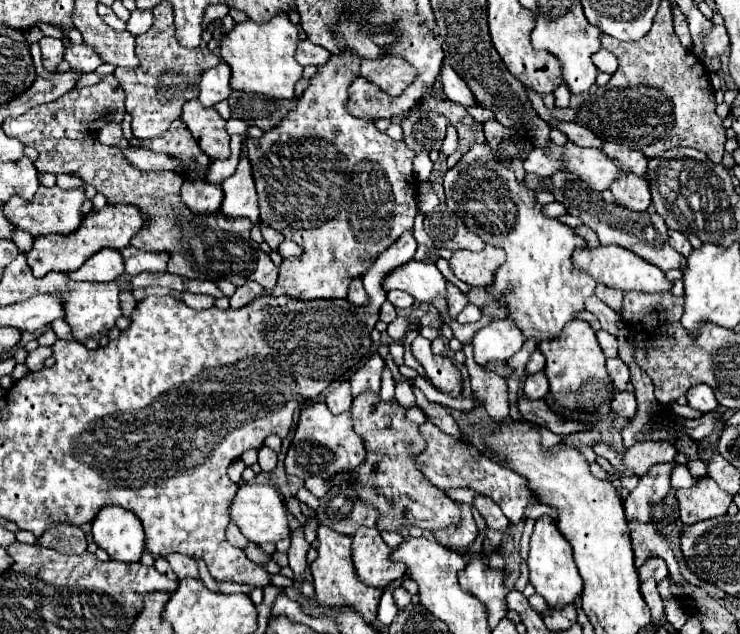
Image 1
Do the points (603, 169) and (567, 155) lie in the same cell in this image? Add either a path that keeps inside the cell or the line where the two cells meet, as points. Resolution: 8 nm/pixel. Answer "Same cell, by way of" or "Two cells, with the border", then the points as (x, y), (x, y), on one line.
Same cell, by way of (585, 167)

